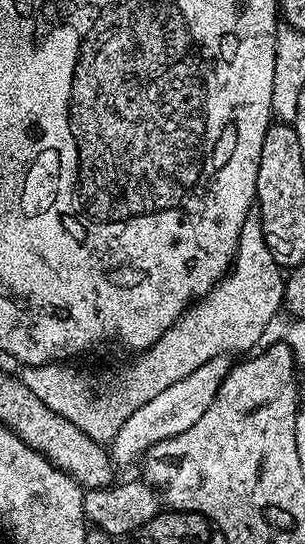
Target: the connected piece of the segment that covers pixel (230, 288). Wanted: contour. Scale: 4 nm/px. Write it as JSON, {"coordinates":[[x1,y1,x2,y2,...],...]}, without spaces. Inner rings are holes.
{"coordinates":[[254,207,244,220,236,255,225,280,201,301,191,305,152,347,136,354,131,363,93,372,53,362,24,366,19,376,27,389,56,414,74,423,95,442,109,445,131,413,143,403,211,359,235,351,254,350,271,319,280,314,284,297,285,275,266,245,261,210]]}

